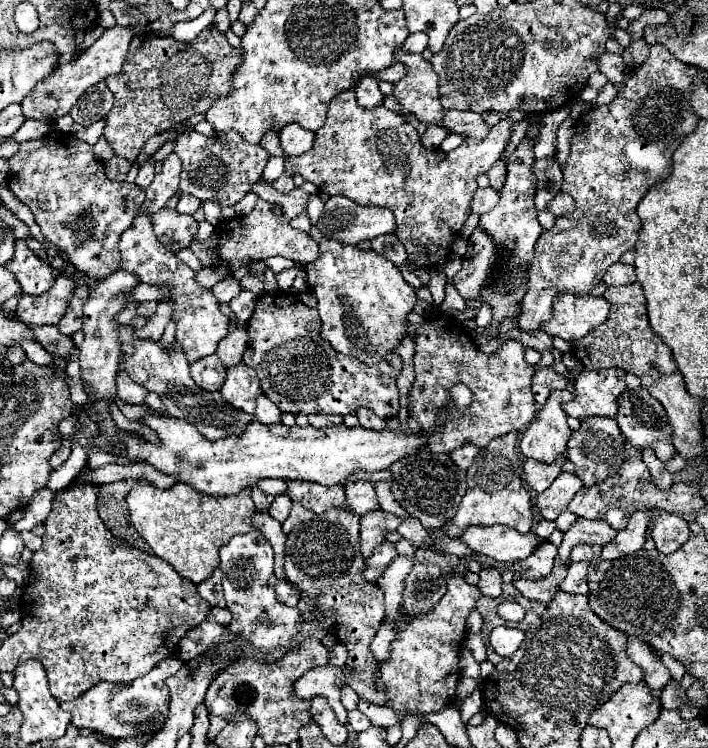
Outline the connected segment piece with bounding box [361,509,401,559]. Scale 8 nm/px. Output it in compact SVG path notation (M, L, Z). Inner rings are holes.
M371 511L361 517L361 553L365 559L371 557L373 549L385 541L385 533L395 531L401 519L397 515L387 515L385 511Z

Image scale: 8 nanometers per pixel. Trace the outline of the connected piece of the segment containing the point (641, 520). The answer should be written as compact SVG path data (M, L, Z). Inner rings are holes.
M647 511L633 513L627 527L617 531L617 537L611 543L607 543L607 547L603 547L601 559L613 561L613 559L619 559L619 557L625 557L625 555L631 555L631 553L643 549L647 523L649 523Z

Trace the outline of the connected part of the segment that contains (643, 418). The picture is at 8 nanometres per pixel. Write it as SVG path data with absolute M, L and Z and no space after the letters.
M639 389L639 391L625 391L619 403L619 413L617 413L617 423L619 429L623 431L623 435L627 439L631 439L631 443L635 443L635 449L645 451L645 449L653 449L655 455L661 459L661 463L667 463L675 457L675 447L671 443L673 437L673 429L667 421L667 413L663 409L661 403L657 403L657 399L653 399L649 395L647 389Z

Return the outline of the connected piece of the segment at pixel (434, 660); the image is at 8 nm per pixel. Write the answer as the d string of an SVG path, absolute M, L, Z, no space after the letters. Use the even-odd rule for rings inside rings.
M397 555L391 561L391 567L379 575L377 587L385 595L385 621L397 627L393 639L393 657L379 663L377 685L385 689L387 703L400 713L437 713L443 707L455 701L455 687L459 679L459 649L467 635L467 617L475 609L477 599L481 597L479 587L465 583L463 575L455 575L449 581L445 597L433 607L431 613L421 613L413 621L405 623L399 617L399 599L403 599L403 581L415 565L415 557Z

